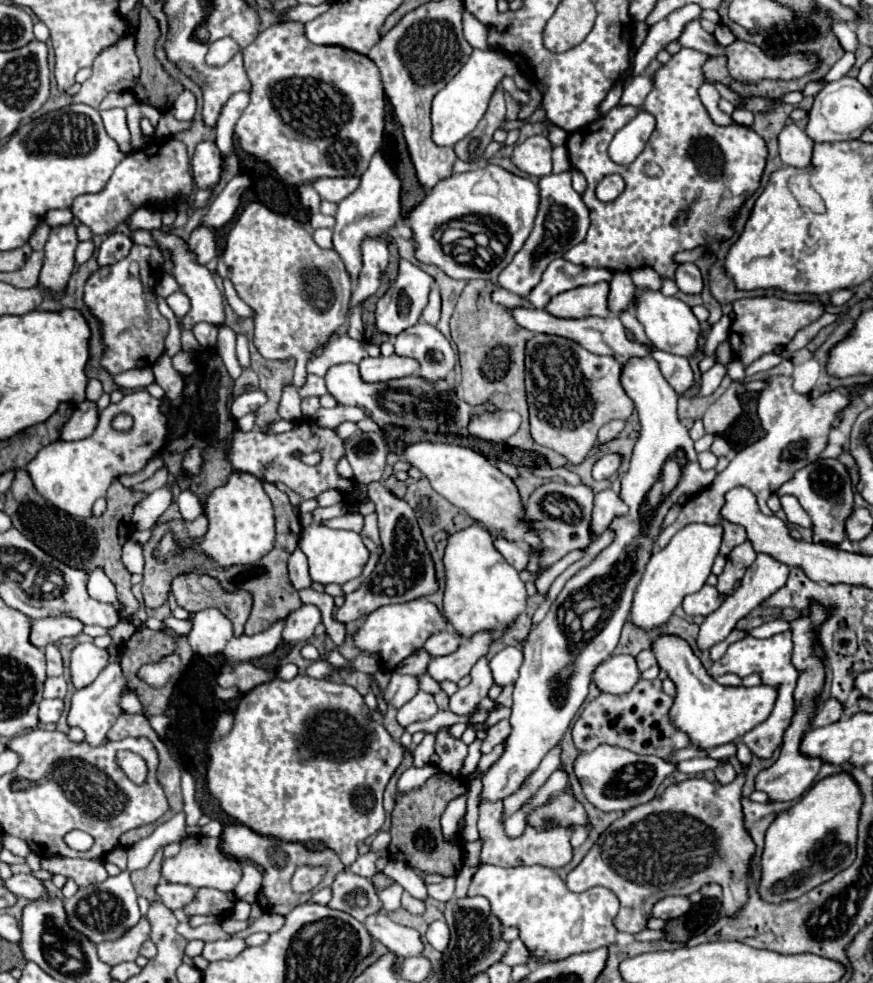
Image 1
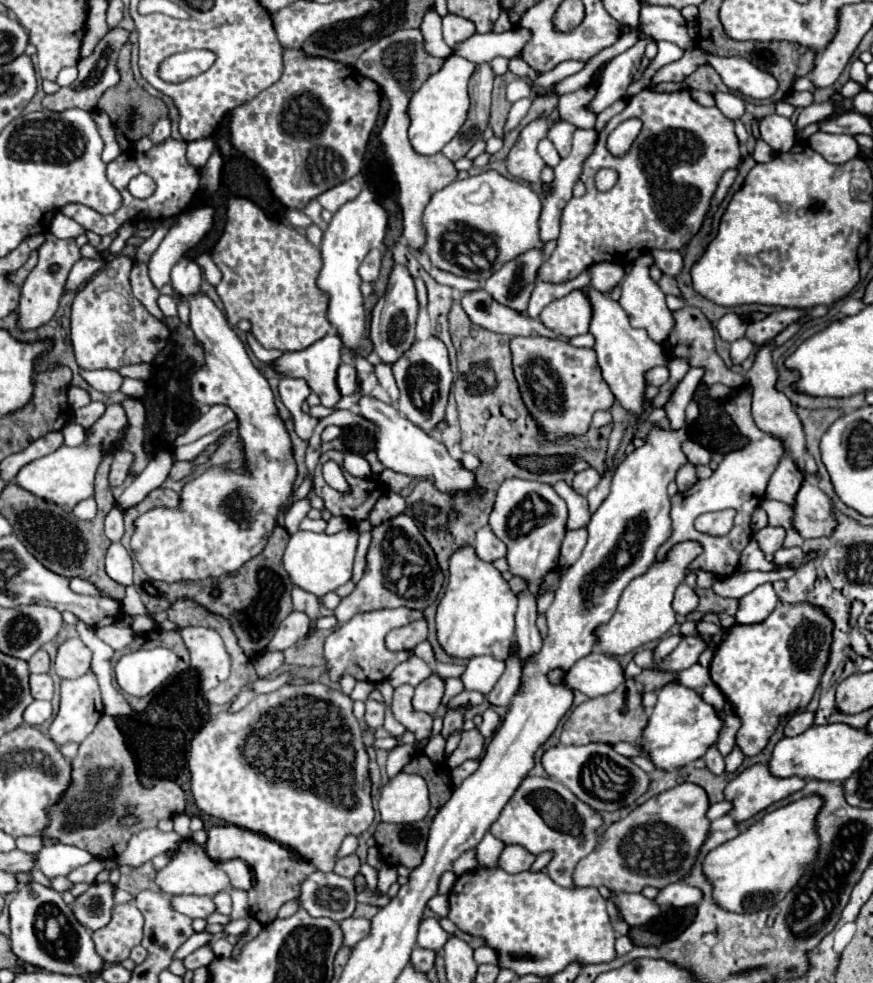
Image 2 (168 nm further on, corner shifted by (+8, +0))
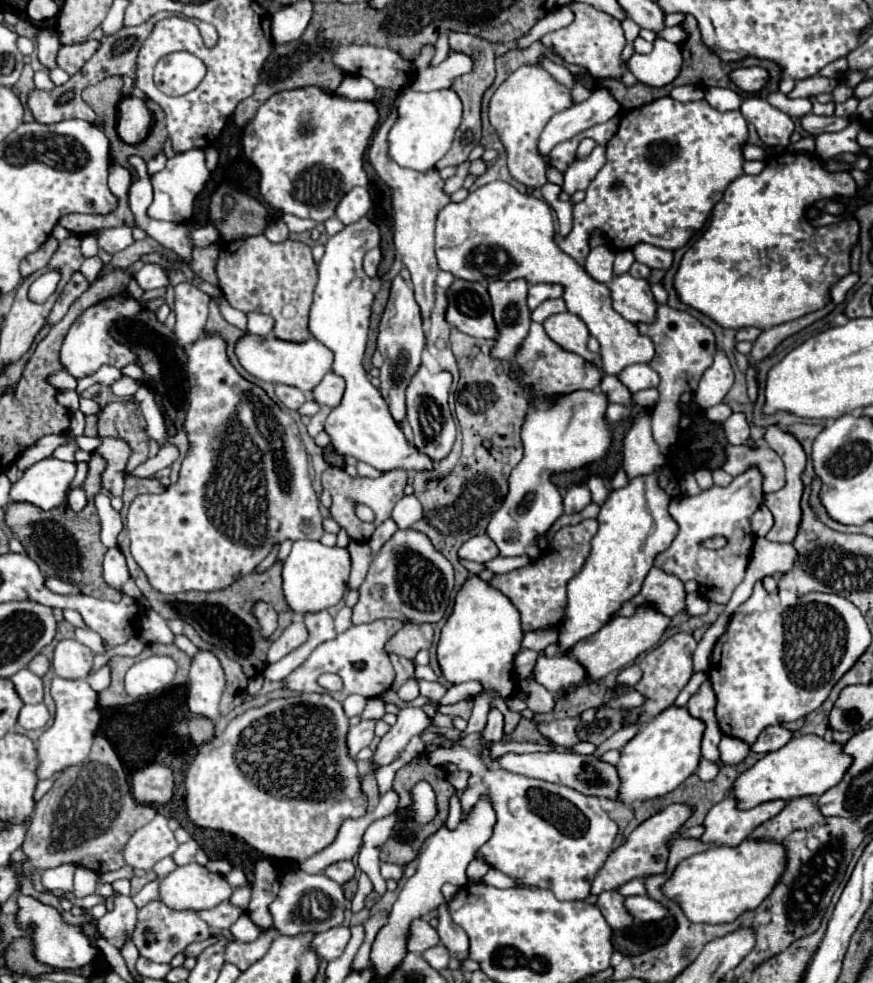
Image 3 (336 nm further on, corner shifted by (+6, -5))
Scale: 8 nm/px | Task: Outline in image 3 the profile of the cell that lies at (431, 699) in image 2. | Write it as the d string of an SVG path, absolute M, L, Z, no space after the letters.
M404 707L404 709L400 709L400 713L398 713L398 721L396 721L396 725L382 737L382 741L380 741L380 745L378 745L378 749L374 751L374 761L376 761L376 765L388 765L390 761L394 761L396 759L396 755L406 747L406 743L414 737L414 735L420 735L420 733L424 733L428 727L432 725L432 719L420 709L420 707Z

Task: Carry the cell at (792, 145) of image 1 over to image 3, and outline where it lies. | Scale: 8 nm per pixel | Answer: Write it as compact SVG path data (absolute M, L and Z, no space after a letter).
M748 97L744 99L740 113L750 121L758 137L764 141L768 147L788 147L790 145L790 135L794 133L794 121L786 113L774 109L768 101L762 97Z

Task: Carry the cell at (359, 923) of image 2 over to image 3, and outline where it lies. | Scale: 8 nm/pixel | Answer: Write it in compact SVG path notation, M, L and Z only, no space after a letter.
M334 927L328 929L326 933L318 933L314 937L314 949L318 951L318 955L326 961L332 961L336 957L342 955L342 951L346 949L348 941L350 941L350 927Z

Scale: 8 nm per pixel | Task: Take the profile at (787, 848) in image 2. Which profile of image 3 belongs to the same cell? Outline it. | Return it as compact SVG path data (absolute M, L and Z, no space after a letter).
M746 839L736 847L710 847L704 853L684 859L666 881L664 893L676 899L694 923L732 923L742 913L758 909L770 895L770 889L782 879L782 869L786 869L784 845L774 845L774 841L766 839Z

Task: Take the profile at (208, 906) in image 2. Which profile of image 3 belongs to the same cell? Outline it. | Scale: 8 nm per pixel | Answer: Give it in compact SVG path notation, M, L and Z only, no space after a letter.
M228 901L216 905L214 909L204 909L204 911L198 911L198 917L202 917L210 929L228 929L238 917L240 917L240 909L230 905Z

